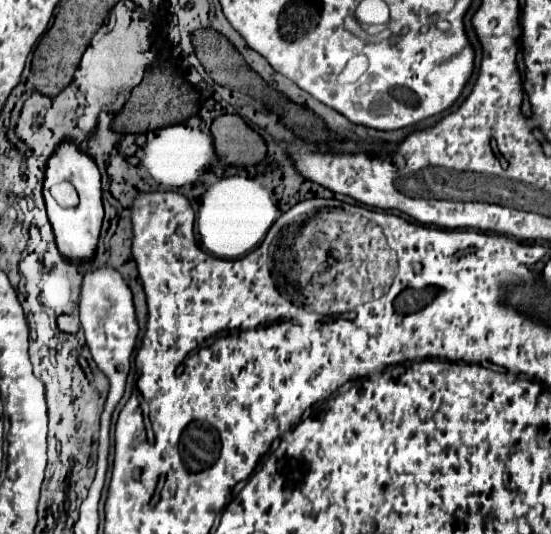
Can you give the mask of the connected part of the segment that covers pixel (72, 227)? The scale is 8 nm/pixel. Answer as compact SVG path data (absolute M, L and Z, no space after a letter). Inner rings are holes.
M63 140L55 152L51 154L51 158L47 160L47 168L45 168L45 178L43 178L43 198L45 198L45 206L47 206L47 216L49 222L53 226L55 232L55 240L57 246L61 250L61 254L69 260L69 262L83 262L93 258L95 248L97 248L97 238L101 232L101 222L103 222L103 204L101 204L101 174L97 164L93 162L93 158L89 158L83 150L79 150L73 142ZM59 182L71 182L79 194L79 206L77 208L61 208L55 198L51 196L49 188L53 184Z

